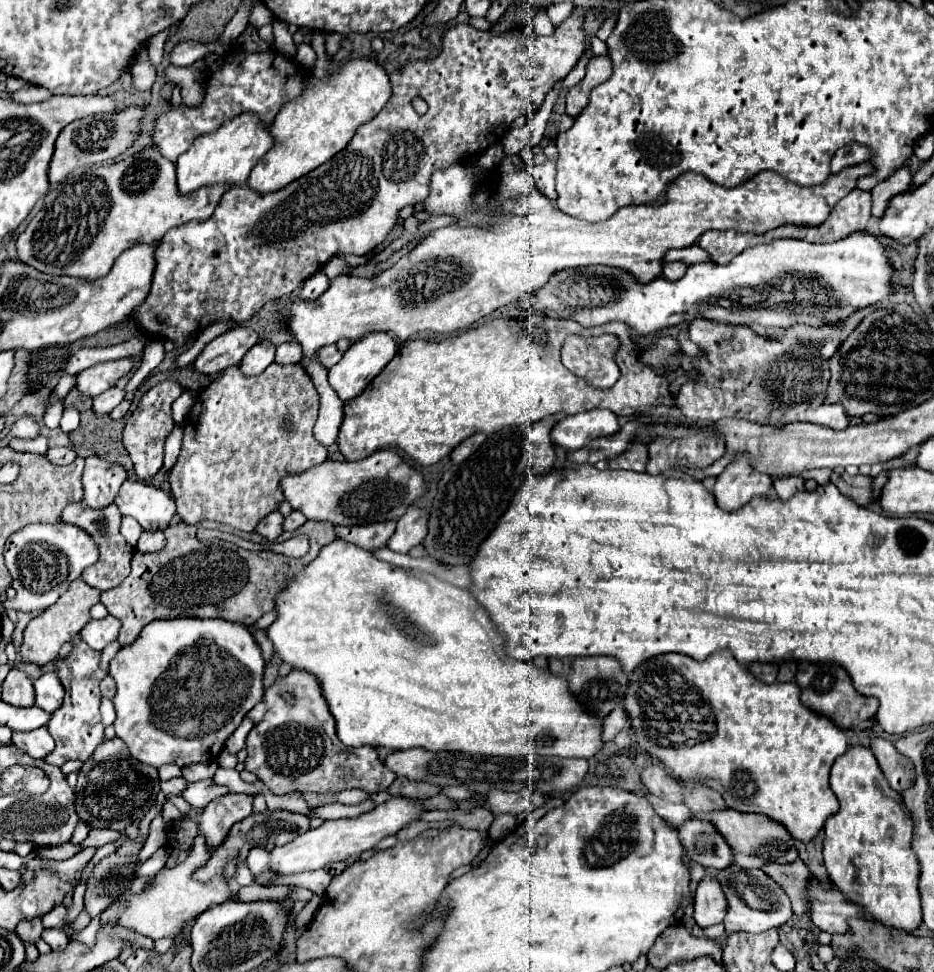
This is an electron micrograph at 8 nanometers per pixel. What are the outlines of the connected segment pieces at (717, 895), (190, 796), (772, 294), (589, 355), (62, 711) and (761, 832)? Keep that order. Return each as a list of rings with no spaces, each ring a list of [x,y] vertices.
[[[706,869],[706,875],[698,883],[694,897],[694,921],[704,929],[722,923],[726,913],[728,913],[728,901],[722,885],[718,883],[716,871]]]
[[[196,781],[196,783],[190,783],[182,797],[194,807],[194,809],[204,809],[212,799],[216,797],[222,797],[228,793],[228,787],[222,787],[222,785],[216,785],[214,781]]]
[[[854,233],[846,239],[834,241],[830,245],[814,245],[800,239],[778,239],[770,245],[758,245],[746,249],[740,257],[736,257],[730,265],[716,265],[712,261],[690,265],[686,275],[680,281],[668,281],[664,277],[656,277],[650,283],[638,283],[630,279],[624,271],[614,271],[612,267],[586,267],[586,271],[560,271],[550,277],[550,283],[542,287],[542,291],[534,291],[534,295],[522,299],[522,309],[542,311],[548,317],[570,317],[584,327],[596,327],[608,321],[624,321],[638,335],[650,335],[658,329],[680,325],[682,321],[692,319],[710,319],[726,325],[750,325],[758,323],[764,327],[824,327],[824,325],[840,325],[844,319],[854,315],[856,311],[876,305],[882,299],[894,295],[892,277],[894,267],[886,255],[886,247],[870,233]]]
[[[568,335],[562,345],[562,365],[594,387],[608,387],[620,377],[616,365],[618,347],[616,335]]]
[[[74,639],[72,643],[74,647],[66,657],[66,663],[70,665],[70,691],[62,707],[52,713],[52,719],[48,723],[48,731],[55,739],[56,749],[46,757],[46,763],[58,767],[70,759],[86,761],[92,755],[92,751],[104,741],[104,725],[100,721],[100,711],[98,711],[102,695],[98,685],[108,675],[108,671],[100,667],[100,651],[86,647],[86,643],[82,643],[80,639]]]
[[[734,809],[718,811],[714,815],[696,815],[698,819],[708,819],[712,821],[722,835],[726,835],[726,841],[730,847],[734,847],[736,853],[736,863],[744,869],[760,869],[770,863],[792,863],[798,857],[796,843],[788,829],[782,823],[776,823],[774,819],[768,819],[766,815],[760,813],[740,813]]]

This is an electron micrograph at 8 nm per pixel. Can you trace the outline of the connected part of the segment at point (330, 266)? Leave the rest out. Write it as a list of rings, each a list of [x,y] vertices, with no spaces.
[[[332,257],[332,259],[326,263],[324,273],[328,275],[328,279],[334,279],[334,277],[340,275],[340,273],[350,273],[350,265],[348,265],[344,259],[340,259],[340,257]]]

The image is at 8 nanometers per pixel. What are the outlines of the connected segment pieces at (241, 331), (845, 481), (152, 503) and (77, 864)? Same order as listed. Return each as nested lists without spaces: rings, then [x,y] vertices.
[[[236,327],[220,337],[212,339],[196,357],[194,369],[204,375],[218,373],[224,367],[240,363],[244,353],[258,343],[258,335],[252,329],[246,327]]]
[[[832,475],[832,483],[836,487],[840,487],[840,491],[844,491],[846,495],[850,495],[854,501],[858,501],[864,507],[872,507],[878,503],[878,499],[874,497],[874,489],[872,489],[872,477],[870,475]]]
[[[124,481],[114,503],[122,515],[134,517],[146,531],[164,529],[176,513],[174,499],[168,493],[140,481]]]
[[[89,847],[64,861],[32,859],[27,863],[27,869],[36,871],[40,868],[47,868],[60,879],[76,884],[85,865],[94,857],[96,851],[97,848]]]

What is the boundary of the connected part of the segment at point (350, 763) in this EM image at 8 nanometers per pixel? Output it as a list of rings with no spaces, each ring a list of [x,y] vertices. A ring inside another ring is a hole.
[[[292,671],[286,677],[278,677],[264,693],[264,703],[266,703],[266,715],[264,719],[254,725],[254,729],[248,733],[246,739],[246,769],[262,779],[262,783],[274,793],[274,795],[284,795],[290,791],[310,791],[310,793],[340,793],[344,789],[364,789],[366,793],[378,793],[386,791],[396,775],[384,767],[384,763],[378,759],[376,749],[372,747],[358,747],[350,749],[340,743],[334,731],[334,717],[330,715],[326,701],[322,699],[322,693],[318,693],[318,683],[310,679],[310,675],[302,671]],[[288,691],[296,699],[294,703],[286,703],[282,699],[282,693]]]

